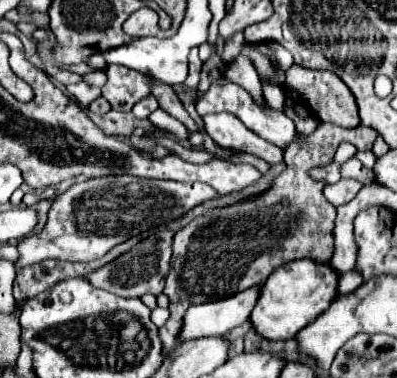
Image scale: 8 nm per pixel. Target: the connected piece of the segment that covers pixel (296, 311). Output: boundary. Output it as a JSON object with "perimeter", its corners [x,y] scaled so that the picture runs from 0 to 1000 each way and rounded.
{"perimeter":[[[753,685],[718,696],[678,728],[668,754],[657,754],[657,780],[632,823],[632,865],[642,881],[673,902],[723,902],[748,886],[773,854],[809,833],[844,791],[849,775],[849,722],[829,701],[793,696],[783,685]]]}

